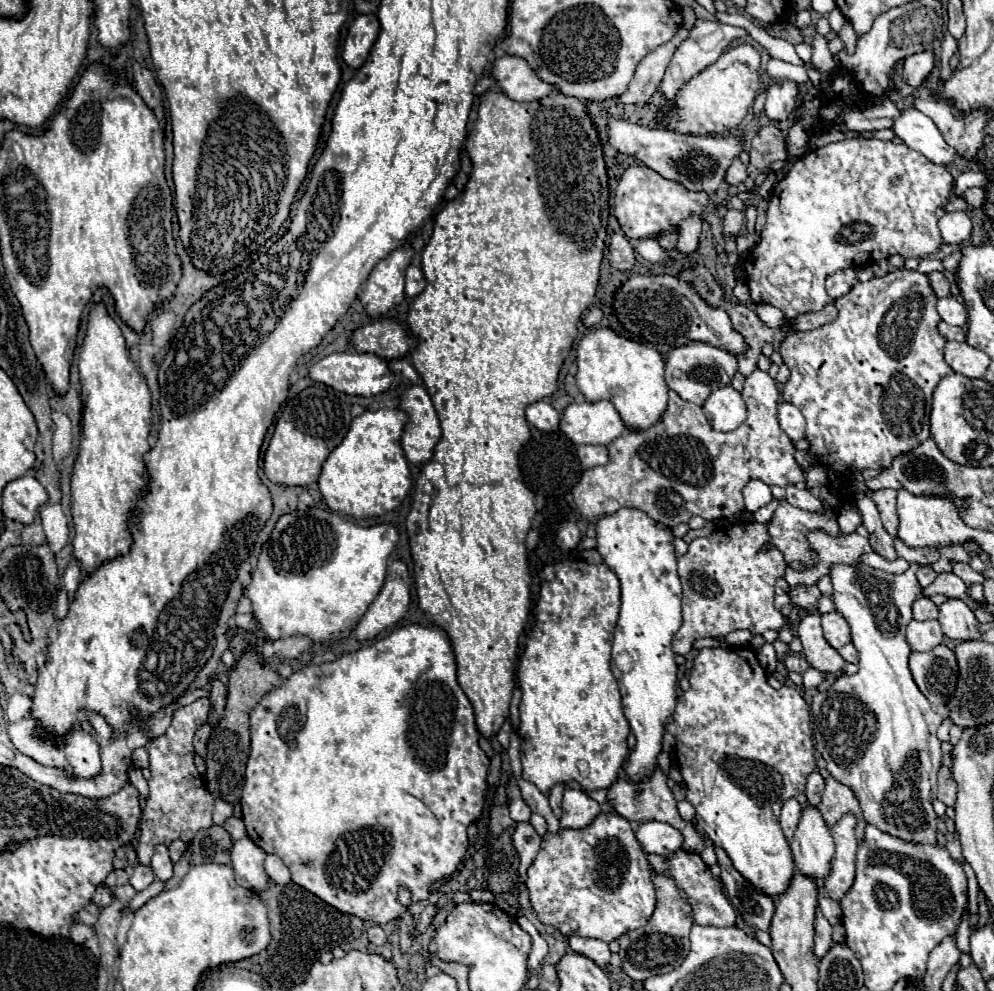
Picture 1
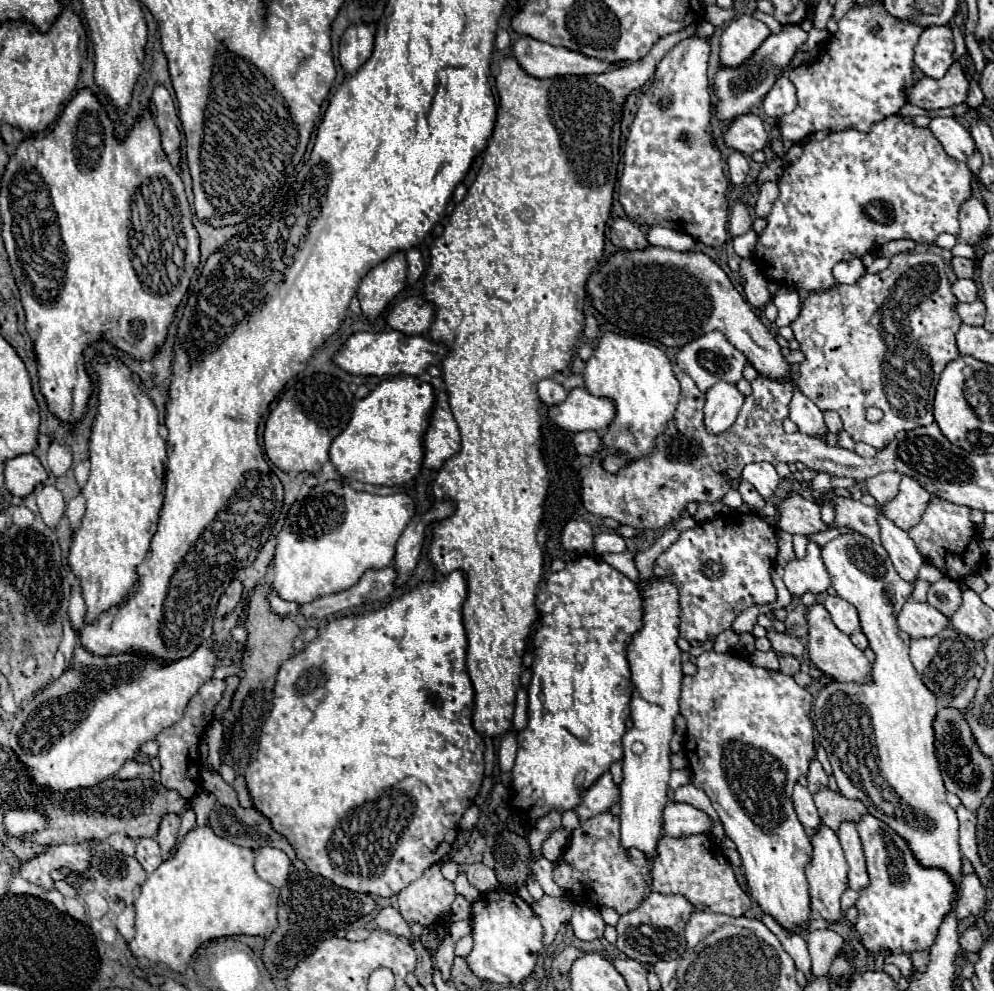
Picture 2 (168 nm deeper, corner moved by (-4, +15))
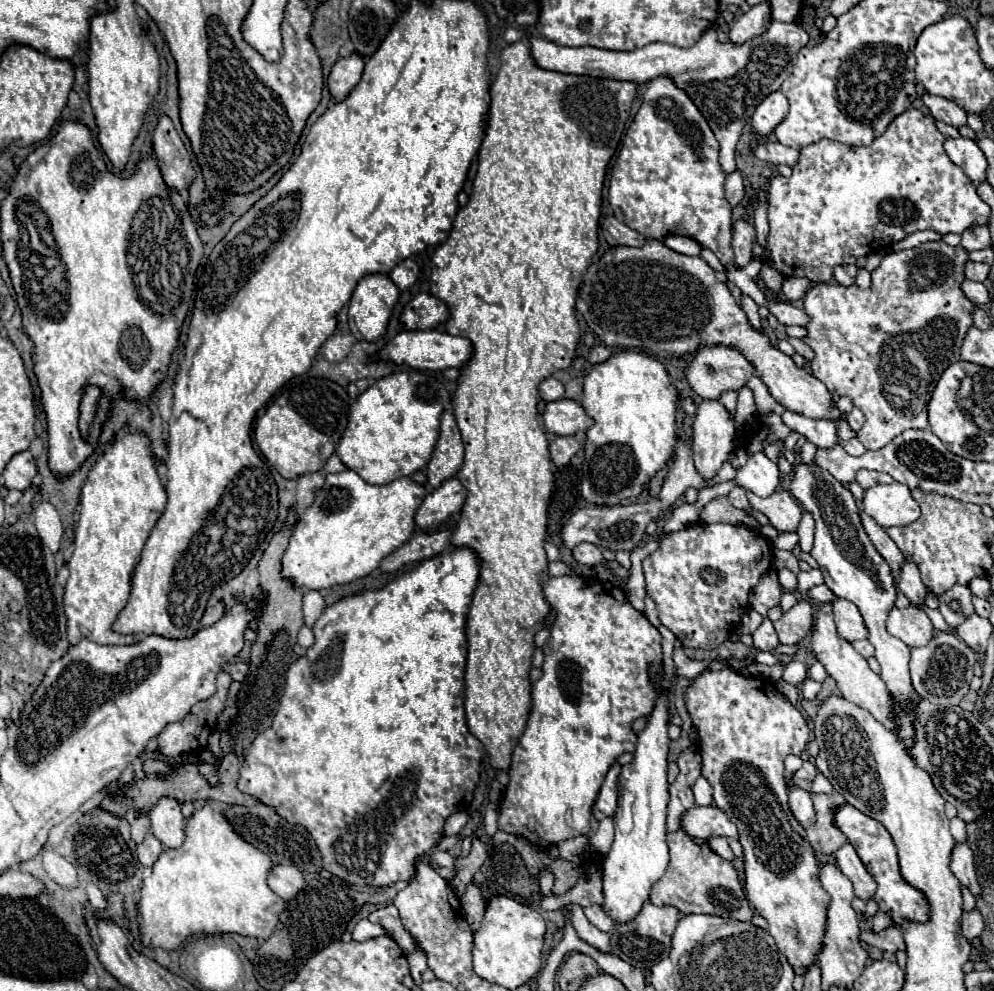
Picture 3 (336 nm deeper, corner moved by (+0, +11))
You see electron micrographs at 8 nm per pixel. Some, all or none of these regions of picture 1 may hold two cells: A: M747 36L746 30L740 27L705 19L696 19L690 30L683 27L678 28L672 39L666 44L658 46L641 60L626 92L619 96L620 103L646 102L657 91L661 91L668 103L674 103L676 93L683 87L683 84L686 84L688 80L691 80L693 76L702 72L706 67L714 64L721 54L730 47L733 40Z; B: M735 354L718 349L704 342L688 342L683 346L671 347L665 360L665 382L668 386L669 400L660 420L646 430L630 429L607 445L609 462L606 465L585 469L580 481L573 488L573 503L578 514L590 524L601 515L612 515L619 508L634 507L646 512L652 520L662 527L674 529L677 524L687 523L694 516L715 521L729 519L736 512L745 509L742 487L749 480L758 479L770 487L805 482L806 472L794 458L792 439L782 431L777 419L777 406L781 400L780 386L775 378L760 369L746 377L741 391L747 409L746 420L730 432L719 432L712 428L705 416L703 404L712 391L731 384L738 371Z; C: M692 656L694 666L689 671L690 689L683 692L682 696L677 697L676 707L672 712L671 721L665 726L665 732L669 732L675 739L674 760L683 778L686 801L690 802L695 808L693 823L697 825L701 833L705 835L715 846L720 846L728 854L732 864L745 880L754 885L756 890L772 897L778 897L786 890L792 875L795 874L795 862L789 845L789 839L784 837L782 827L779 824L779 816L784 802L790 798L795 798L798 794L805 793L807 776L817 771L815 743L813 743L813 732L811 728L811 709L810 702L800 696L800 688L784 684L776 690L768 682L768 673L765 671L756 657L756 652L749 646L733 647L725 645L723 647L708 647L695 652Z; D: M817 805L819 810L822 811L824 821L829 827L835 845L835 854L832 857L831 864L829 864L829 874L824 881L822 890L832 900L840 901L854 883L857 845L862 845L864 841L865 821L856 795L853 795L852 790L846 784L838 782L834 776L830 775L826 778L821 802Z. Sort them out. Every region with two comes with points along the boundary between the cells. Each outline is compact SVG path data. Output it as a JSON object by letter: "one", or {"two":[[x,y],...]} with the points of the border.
{"A":{"two":[[689,30],[667,63],[658,85],[659,90]]},"B":{"two":[[669,390],[672,389],[683,399],[702,406]]},"C":"one","D":{"two":[[829,827],[844,813],[851,812],[856,817],[854,836],[857,844]]}}

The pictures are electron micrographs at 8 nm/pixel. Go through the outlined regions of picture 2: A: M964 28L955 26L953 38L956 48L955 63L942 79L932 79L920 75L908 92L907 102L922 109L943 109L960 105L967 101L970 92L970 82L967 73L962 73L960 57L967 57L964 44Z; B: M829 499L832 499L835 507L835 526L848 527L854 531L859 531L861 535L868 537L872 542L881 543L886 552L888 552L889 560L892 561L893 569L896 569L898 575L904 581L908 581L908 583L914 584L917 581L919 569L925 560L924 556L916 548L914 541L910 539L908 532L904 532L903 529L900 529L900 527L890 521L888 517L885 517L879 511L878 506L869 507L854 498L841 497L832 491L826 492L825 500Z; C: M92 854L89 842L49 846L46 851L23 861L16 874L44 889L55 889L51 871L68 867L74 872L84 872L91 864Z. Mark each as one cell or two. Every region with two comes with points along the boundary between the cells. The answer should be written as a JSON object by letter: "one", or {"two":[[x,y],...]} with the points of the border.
{"A":"one","B":{"two":[[880,511],[876,519],[879,527],[880,542]]},"C":"one"}

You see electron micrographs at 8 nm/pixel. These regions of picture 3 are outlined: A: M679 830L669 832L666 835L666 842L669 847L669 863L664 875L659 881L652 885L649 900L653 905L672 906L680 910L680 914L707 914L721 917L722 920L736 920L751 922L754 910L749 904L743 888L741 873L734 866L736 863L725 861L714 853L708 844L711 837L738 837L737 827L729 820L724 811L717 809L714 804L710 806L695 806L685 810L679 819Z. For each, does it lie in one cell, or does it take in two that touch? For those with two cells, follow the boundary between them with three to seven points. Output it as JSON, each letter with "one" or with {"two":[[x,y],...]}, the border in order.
{"A":{"two":[[680,826],[690,836],[707,840]]}}

